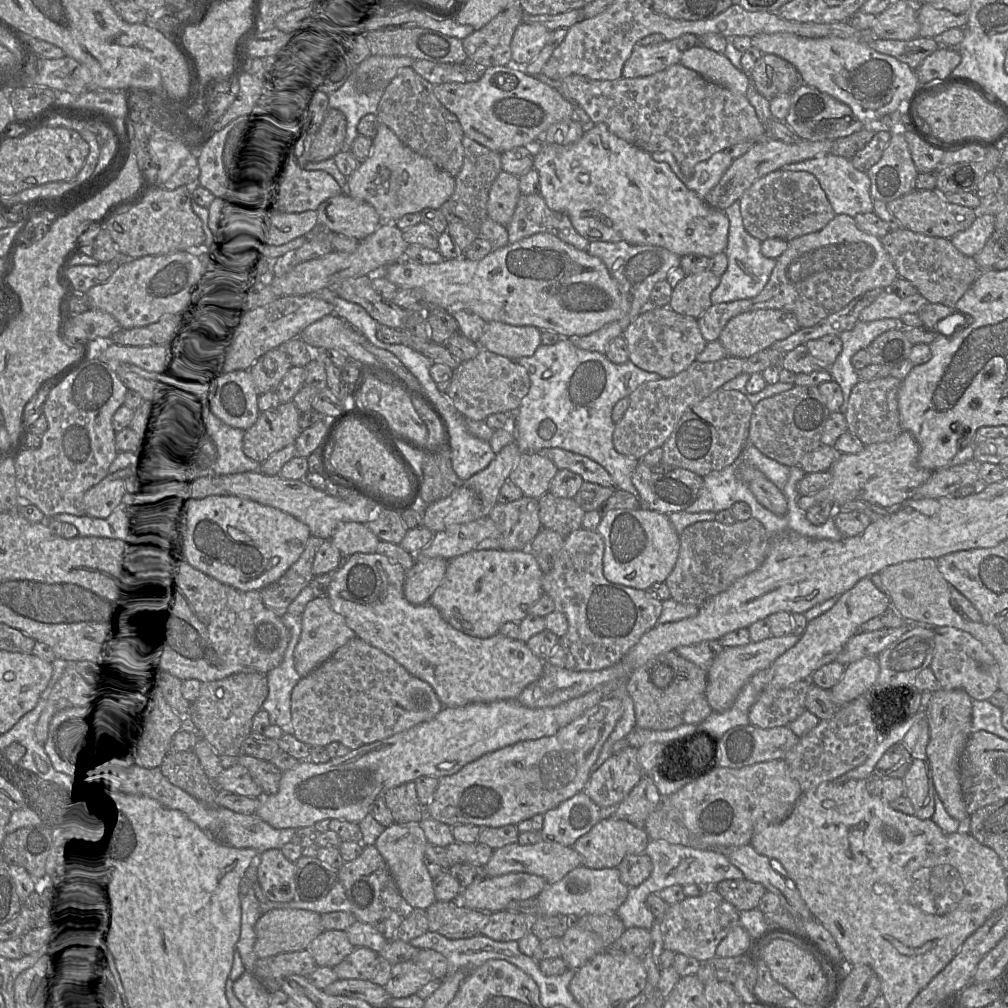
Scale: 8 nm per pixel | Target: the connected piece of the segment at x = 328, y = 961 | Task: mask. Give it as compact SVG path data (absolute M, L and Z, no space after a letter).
M323 930L307 949L316 966L334 968L351 953L353 948L346 931Z

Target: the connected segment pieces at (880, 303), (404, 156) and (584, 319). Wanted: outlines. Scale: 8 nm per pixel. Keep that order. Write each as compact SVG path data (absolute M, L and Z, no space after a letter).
M885 291L859 315L860 322L882 319L900 319L905 314L918 313L928 301L919 293L901 298L895 293Z
M379 124L372 139L368 158L347 177L350 196L370 204L382 223L393 223L402 216L422 210L440 209L453 193L455 180L446 171L436 167L403 144L385 125Z
M536 233L523 238L518 242L509 243L502 248L493 249L487 256L478 261L467 260L463 255L457 259L444 259L444 261L438 264L417 264L400 260L396 263L390 264L387 268L377 274L383 275L397 288L414 288L421 290L430 307L442 308L448 311L451 315L452 312L457 310L467 310L480 316L485 322L497 321L512 326L535 326L540 330L550 330L562 337L568 338L591 334L592 332L599 330L605 324L622 318L629 310L627 299L621 294L616 280L611 276L602 260L591 256L587 251L576 249L549 233Z

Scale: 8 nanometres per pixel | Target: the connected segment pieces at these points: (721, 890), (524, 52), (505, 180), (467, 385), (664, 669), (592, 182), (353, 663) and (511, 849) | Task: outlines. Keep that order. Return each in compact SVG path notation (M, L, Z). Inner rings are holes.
M745 878L725 879L711 887L739 912L757 908L762 896L767 891L761 883Z
M522 22L511 40L511 59L519 64L528 64L549 42L552 32L539 23Z
M502 170L489 191L488 217L505 227L513 216L520 196L519 178Z
M480 349L476 357L460 362L453 370L446 396L465 418L482 421L499 412L515 413L529 388L530 379L524 367L515 360Z
M662 653L628 677L625 689L634 703L636 726L653 731L674 729L684 723L683 714L690 703L705 695L708 670L704 670L676 653Z
M604 123L593 124L590 129L584 131L581 138L572 144L559 145L549 144L541 146L539 151L533 155L533 169L539 176L539 194L545 200L546 205L556 211L567 215L572 226L579 235L586 238L589 242L618 242L625 241L633 245L654 245L663 247L680 257L687 254L696 254L708 258L725 252L728 242L728 231L730 222L722 210L709 206L704 199L699 198L693 191L689 190L683 182L675 175L666 162L657 162L651 153L628 143L614 135Z
M354 637L298 681L291 692L290 710L293 736L299 741L310 747L325 747L332 742L339 742L350 750L355 750L429 721L443 707L427 682L410 674L380 649Z
M545 840L531 845L508 844L493 851L484 866L487 877L496 877L513 872L523 872L543 877L548 884L560 881L567 873L581 866L582 856L573 848L552 840Z

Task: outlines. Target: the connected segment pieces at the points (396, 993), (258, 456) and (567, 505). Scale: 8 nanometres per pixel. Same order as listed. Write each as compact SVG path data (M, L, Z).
M408 960L392 965L385 989L391 998L404 998L416 994L432 979L428 970Z
M292 402L260 412L256 422L244 431L242 450L245 456L262 463L275 452L294 444L302 431L300 415Z
M550 492L538 499L539 520L542 528L548 528L563 536L582 527L585 511L573 498L561 498Z

